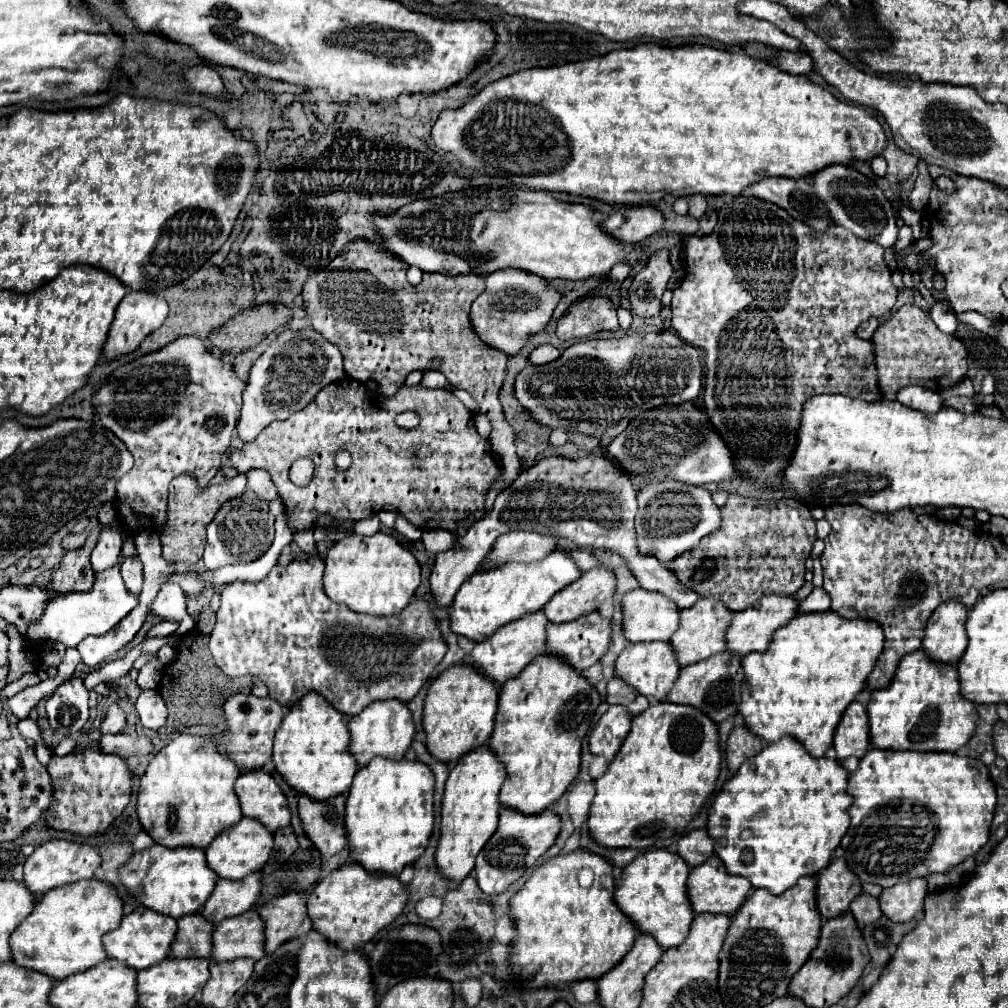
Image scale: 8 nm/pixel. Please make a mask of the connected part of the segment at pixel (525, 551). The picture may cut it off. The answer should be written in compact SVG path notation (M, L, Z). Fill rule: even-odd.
M509 532L503 534L495 548L489 552L485 562L489 566L503 564L503 562L533 562L543 560L543 556L549 556L551 550L557 550L559 538L557 536L543 536L535 532Z

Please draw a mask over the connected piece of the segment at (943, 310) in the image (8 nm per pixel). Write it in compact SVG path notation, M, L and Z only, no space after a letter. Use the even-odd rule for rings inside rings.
M937 301L929 310L929 314L941 332L945 332L945 334L957 332L957 320L955 320L955 314L949 305L942 305L942 302Z

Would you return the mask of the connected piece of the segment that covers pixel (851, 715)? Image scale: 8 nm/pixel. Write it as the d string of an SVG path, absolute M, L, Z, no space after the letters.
M853 700L843 712L841 722L837 724L837 730L833 736L833 748L837 752L837 758L845 760L849 756L861 758L869 746L871 742L869 742L867 710L859 700Z

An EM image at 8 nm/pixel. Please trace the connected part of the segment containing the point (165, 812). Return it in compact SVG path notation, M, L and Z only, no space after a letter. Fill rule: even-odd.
M181 734L153 756L141 778L137 796L139 822L155 844L165 848L207 848L217 834L243 818L239 800L233 792L237 778L237 766L223 756L207 736Z

